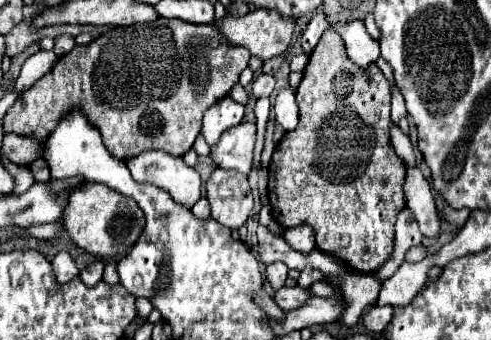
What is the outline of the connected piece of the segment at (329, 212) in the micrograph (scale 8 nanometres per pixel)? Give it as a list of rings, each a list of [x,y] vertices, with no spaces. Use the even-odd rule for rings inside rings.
[[[329,27],[329,31],[323,33],[323,37],[319,39],[317,47],[313,49],[313,53],[309,57],[309,63],[305,67],[305,75],[303,75],[303,79],[301,79],[301,83],[297,87],[297,103],[299,103],[299,125],[297,125],[297,129],[285,133],[283,139],[277,143],[277,149],[274,151],[268,167],[269,203],[271,203],[273,217],[285,229],[295,227],[295,225],[311,225],[313,231],[315,231],[315,241],[317,241],[317,249],[319,251],[333,253],[333,255],[341,257],[351,269],[355,269],[359,273],[375,273],[393,253],[393,235],[395,235],[393,227],[395,227],[395,219],[401,213],[401,209],[405,209],[403,183],[405,183],[407,169],[405,169],[403,161],[395,155],[395,151],[391,147],[391,139],[389,139],[389,125],[391,125],[391,117],[389,117],[391,87],[389,87],[389,81],[379,73],[379,69],[375,65],[367,67],[367,69],[361,69],[361,67],[353,65],[349,61],[349,57],[345,55],[343,41]]]

